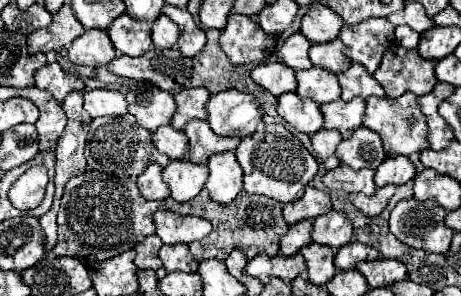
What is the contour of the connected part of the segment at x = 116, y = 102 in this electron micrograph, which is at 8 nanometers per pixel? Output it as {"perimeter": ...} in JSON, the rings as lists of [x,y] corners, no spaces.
{"perimeter":[[[92,89],[92,91],[84,93],[84,109],[90,113],[90,117],[124,115],[126,107],[128,107],[128,103],[120,91]]]}

